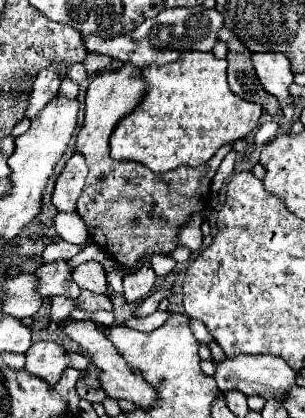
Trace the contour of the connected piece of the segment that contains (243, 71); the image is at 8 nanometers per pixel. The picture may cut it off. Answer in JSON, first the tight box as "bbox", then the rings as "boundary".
{"bbox":[219,28,279,114],"boundary":[[[227,28],[219,30],[219,40],[225,42],[229,48],[227,80],[229,80],[233,94],[237,94],[237,96],[243,94],[245,100],[259,102],[263,106],[263,110],[267,110],[269,114],[275,114],[279,110],[279,102],[275,100],[275,96],[263,92],[263,86],[259,84],[259,80],[255,76],[255,68],[251,64],[251,52],[247,52],[247,48],[243,48],[241,40]]]}

